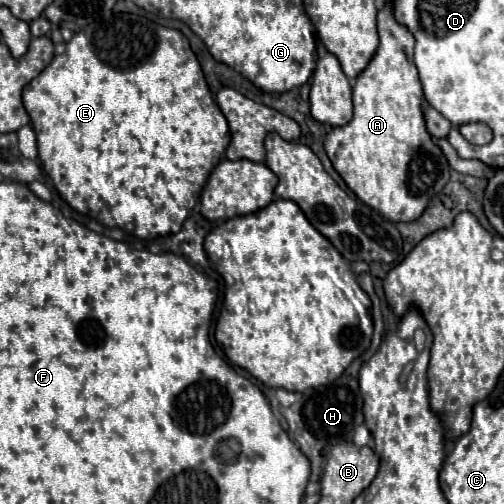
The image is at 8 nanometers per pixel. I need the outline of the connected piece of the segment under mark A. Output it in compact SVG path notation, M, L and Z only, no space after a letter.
M392 5L382 7L378 13L378 35L378 51L374 53L370 65L358 75L354 85L354 117L348 125L334 127L332 133L328 133L324 149L338 175L362 203L370 205L394 223L408 223L420 219L420 215L424 215L424 211L428 209L432 197L444 189L450 179L450 167L440 147L432 141L430 133L424 127L420 109L422 85L418 69L414 65L414 37L406 27L394 21Z

